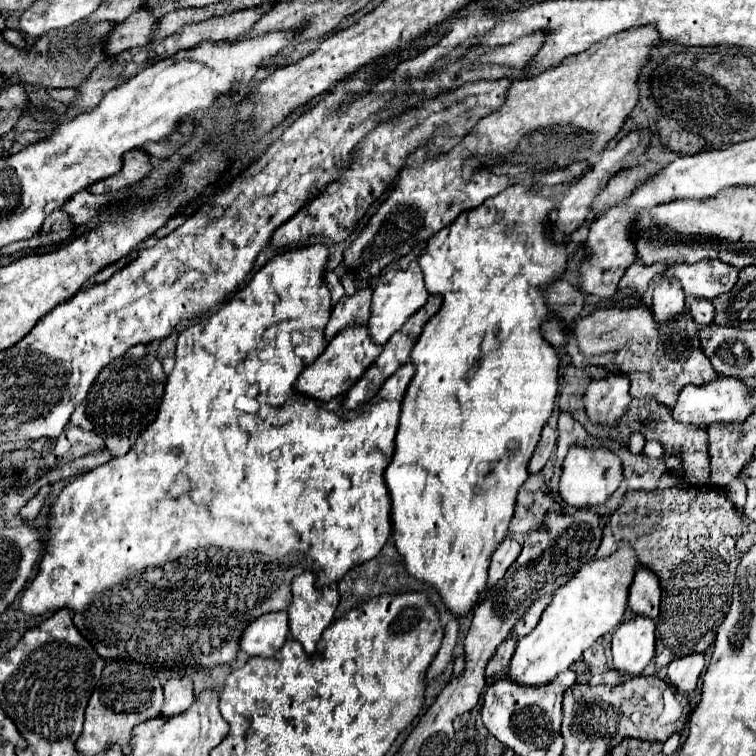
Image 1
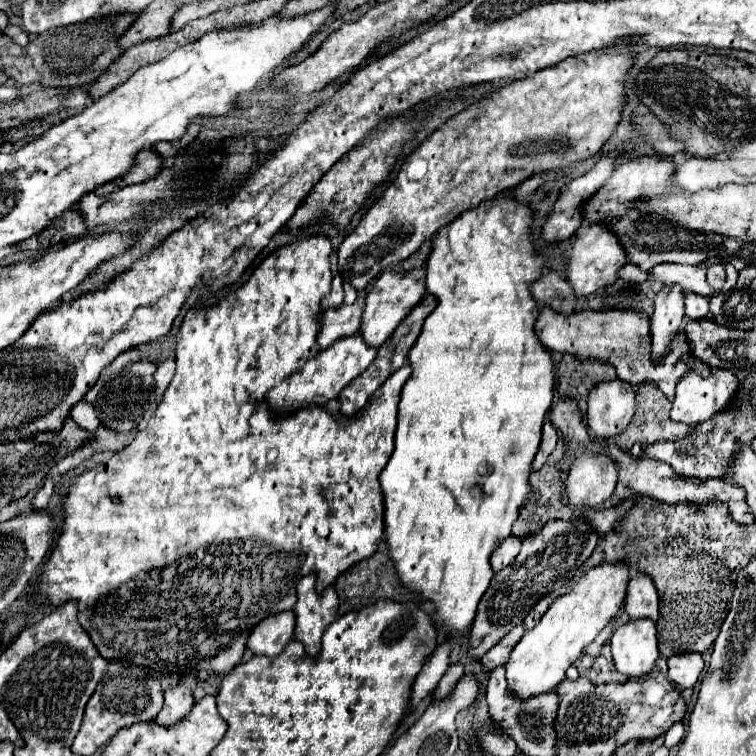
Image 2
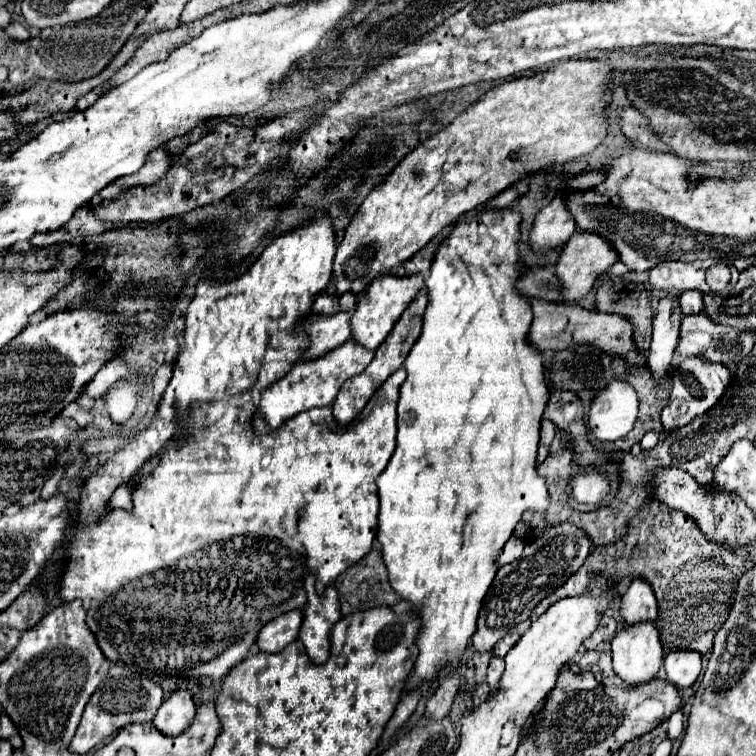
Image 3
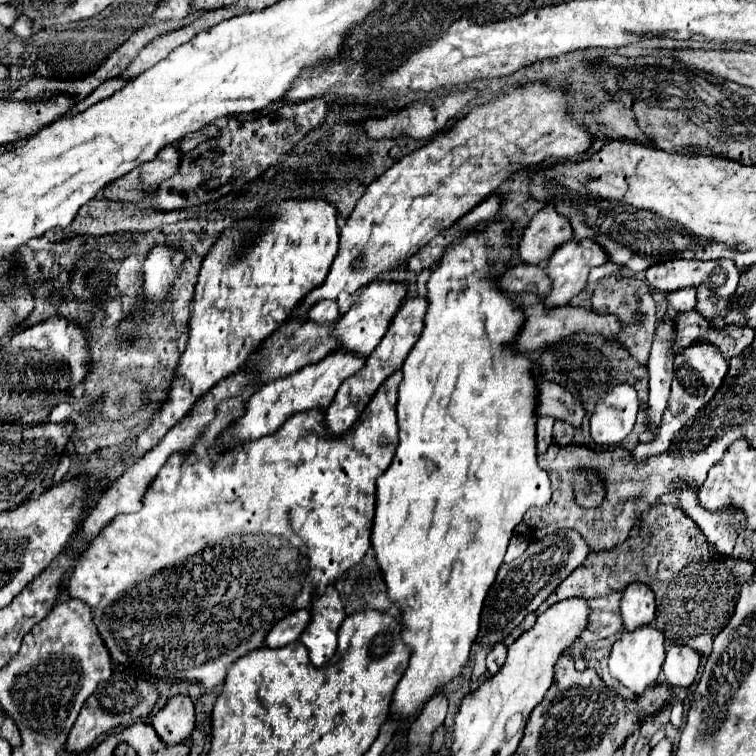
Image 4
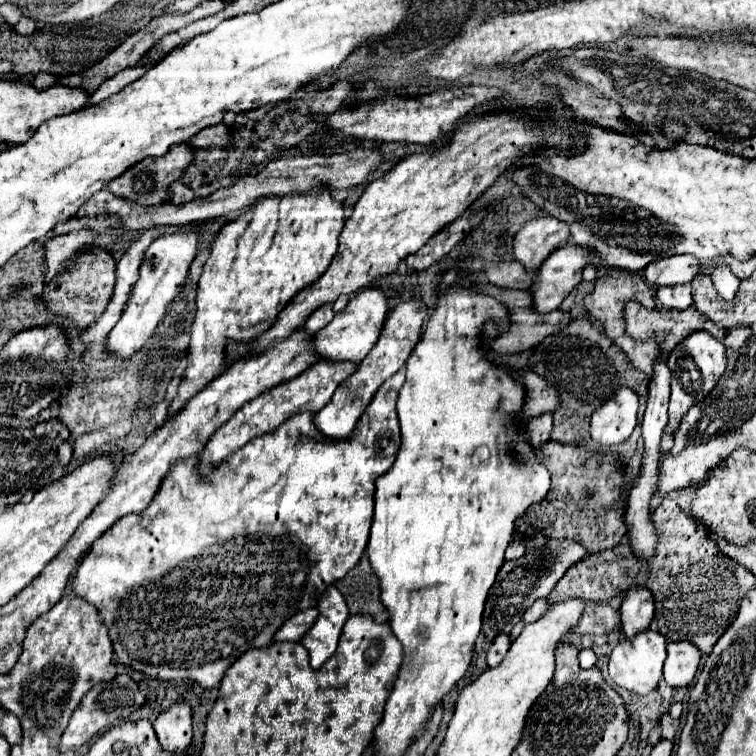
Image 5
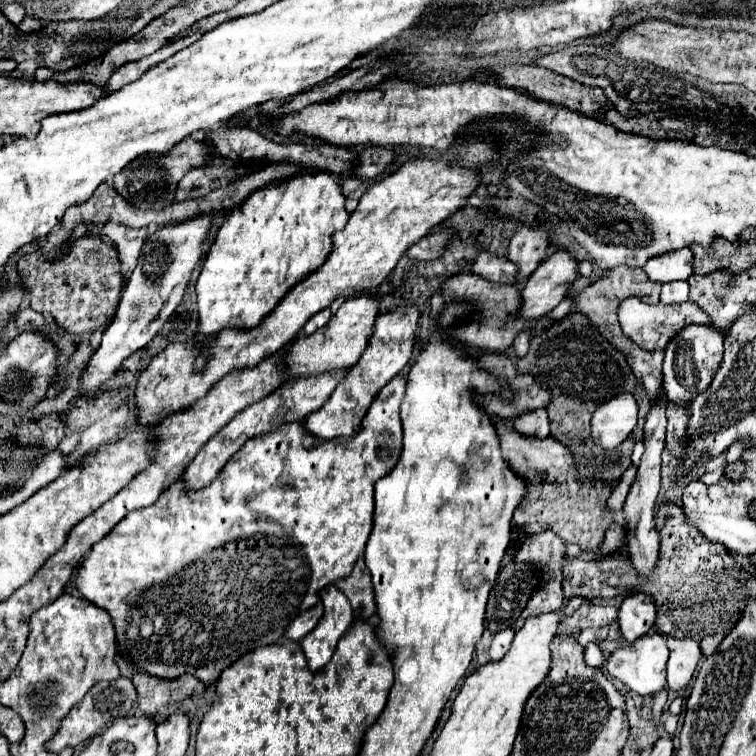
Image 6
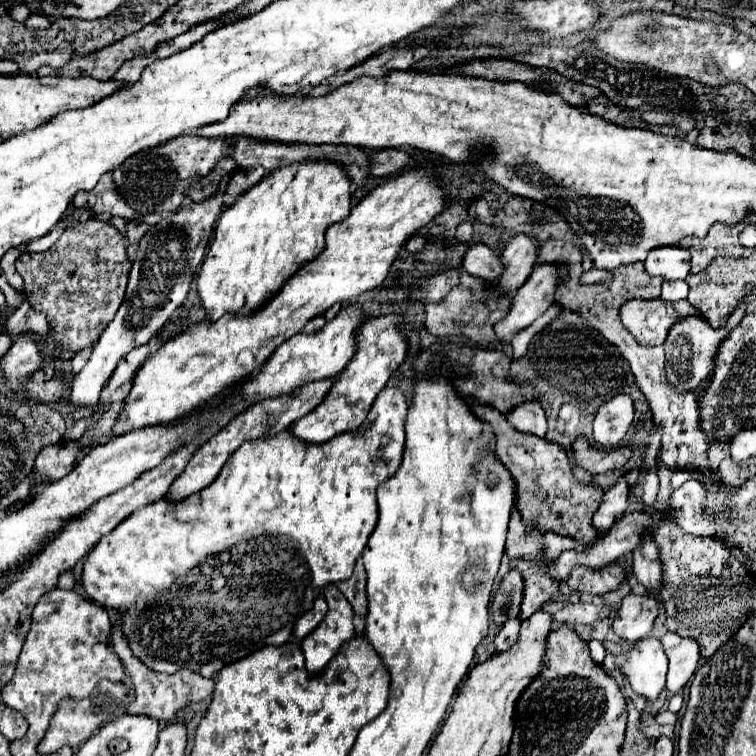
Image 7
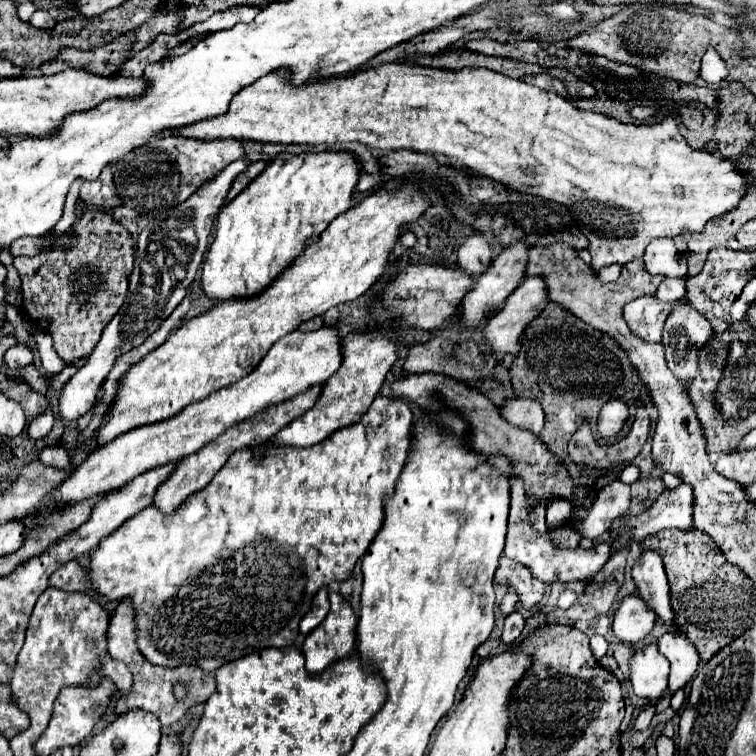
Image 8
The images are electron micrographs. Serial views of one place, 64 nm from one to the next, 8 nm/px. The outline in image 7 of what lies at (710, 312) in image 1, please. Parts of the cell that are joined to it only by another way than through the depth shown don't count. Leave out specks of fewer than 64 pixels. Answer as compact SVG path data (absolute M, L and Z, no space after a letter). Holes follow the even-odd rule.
M672 280L672 282L664 282L662 284L662 300L666 302L676 302L676 300L684 300L688 296L688 284L684 280Z

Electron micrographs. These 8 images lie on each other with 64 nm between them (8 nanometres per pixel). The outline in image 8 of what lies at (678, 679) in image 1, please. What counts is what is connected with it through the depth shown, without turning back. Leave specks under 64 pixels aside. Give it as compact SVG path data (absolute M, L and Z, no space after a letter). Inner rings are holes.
M666 632L658 640L658 648L670 660L668 690L674 694L678 688L684 688L694 676L700 656L696 652L696 646L678 632Z

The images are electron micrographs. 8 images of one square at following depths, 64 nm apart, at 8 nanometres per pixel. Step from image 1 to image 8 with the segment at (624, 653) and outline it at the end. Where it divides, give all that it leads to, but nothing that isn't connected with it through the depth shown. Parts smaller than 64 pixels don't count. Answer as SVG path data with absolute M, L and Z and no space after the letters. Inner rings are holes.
M648 644L630 656L630 682L634 694L654 704L668 690L670 664L656 644Z

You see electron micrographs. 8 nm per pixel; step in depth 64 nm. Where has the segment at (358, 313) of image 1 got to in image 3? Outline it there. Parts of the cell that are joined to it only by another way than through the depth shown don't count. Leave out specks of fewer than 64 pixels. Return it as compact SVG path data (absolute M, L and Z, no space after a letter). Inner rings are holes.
M352 310L348 312L336 312L336 316L316 316L312 314L306 322L306 330L310 334L310 348L302 354L302 360L310 358L320 358L326 352L334 350L340 346L344 340L350 338L350 320L352 320Z

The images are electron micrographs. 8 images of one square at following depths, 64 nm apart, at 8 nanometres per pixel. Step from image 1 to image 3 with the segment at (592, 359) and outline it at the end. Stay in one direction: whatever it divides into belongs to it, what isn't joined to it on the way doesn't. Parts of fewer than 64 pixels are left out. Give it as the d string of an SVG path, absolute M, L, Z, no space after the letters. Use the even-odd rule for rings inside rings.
M530 298L534 322L528 332L528 340L540 352L548 350L566 350L574 344L592 344L598 346L604 354L620 356L620 360L628 362L628 366L646 368L646 352L640 352L634 342L634 328L632 322L620 314L604 314L598 310L586 310L578 304L552 304L544 300Z

